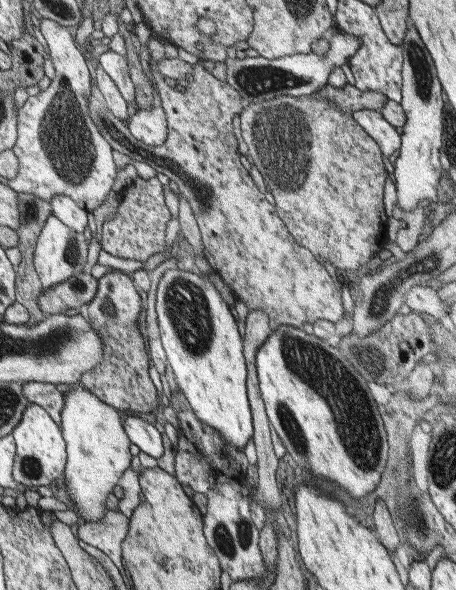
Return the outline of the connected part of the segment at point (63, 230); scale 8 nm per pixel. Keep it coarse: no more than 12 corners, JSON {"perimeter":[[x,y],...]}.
{"perimeter":[[51,215],[34,264],[45,291],[79,273],[72,227]]}

